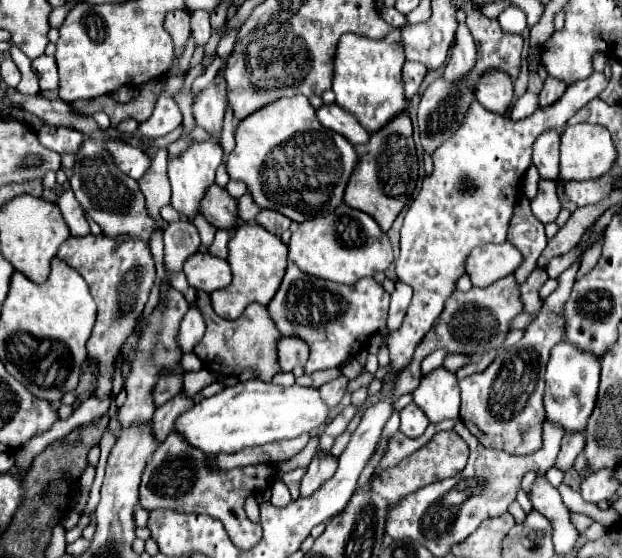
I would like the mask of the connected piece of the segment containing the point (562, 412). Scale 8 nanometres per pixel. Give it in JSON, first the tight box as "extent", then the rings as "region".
{"extent":[544,340,600,432],"region":[[[568,340],[558,342],[552,348],[546,368],[546,396],[544,396],[546,418],[562,424],[566,432],[584,432],[586,422],[596,404],[598,382],[600,382],[598,358],[588,350],[580,350],[578,346],[572,346]]]}

